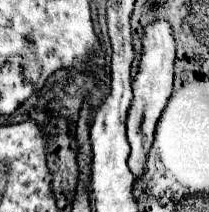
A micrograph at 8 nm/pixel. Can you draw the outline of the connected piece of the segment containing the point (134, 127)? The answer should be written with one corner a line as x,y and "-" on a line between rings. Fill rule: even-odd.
156,19
154,23
146,25
144,33
142,33
142,55
140,55
136,77
132,81
134,99
130,103
128,121
126,121
128,143
132,147
132,153
128,157
128,167
134,173
134,177
140,177
144,173
144,161
146,161
146,153
152,145
156,121
158,121
158,117
160,117
162,109
166,107
166,101
172,93
174,55
176,55
176,41
172,35
172,25
166,19

